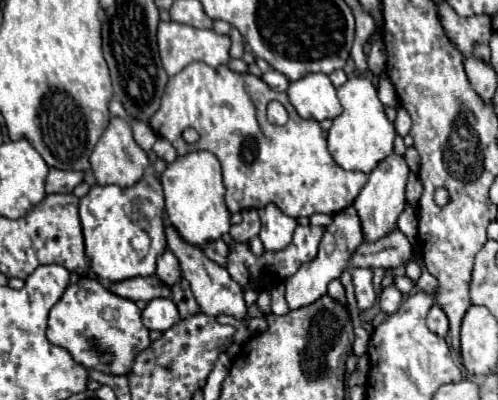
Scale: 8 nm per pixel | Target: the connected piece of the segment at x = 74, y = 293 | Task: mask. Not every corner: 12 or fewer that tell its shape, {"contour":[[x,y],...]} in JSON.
{"contour":[[92,276],[66,288],[46,336],[84,368],[128,374],[150,346],[132,300]]}

